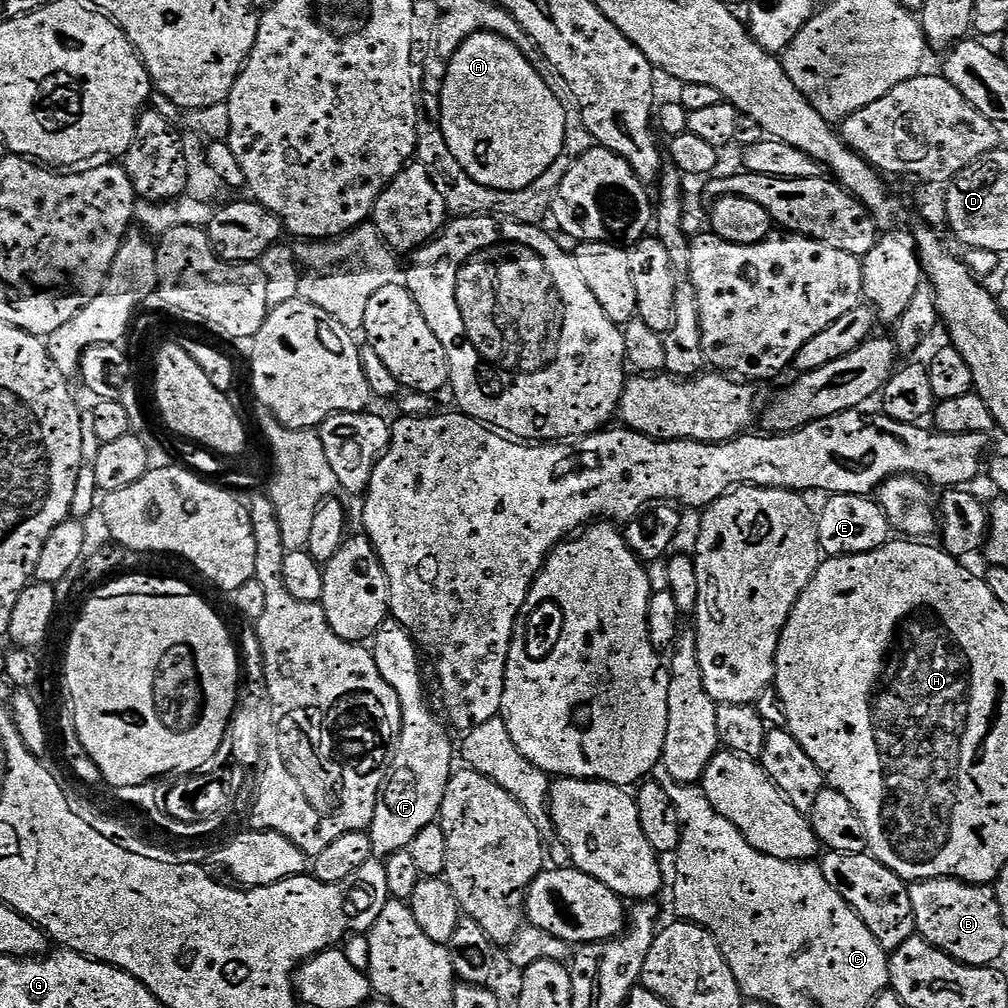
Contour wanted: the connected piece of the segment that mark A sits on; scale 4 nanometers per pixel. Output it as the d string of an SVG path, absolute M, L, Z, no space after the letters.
M492 30L474 31L460 44L446 64L448 73L440 88L438 123L448 148L460 163L469 181L486 189L520 190L530 186L550 162L562 154L566 134L566 114L558 98L550 90L547 79L507 40Z

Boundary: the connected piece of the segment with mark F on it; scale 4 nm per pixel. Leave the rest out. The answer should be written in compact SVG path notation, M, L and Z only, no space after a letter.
M384 620L372 639L372 653L379 672L399 696L401 713L400 735L394 745L388 779L380 791L380 800L375 804L374 818L368 829L372 856L384 860L409 847L418 830L437 821L454 765L452 742L424 694L418 660L420 652L412 636L396 620Z

